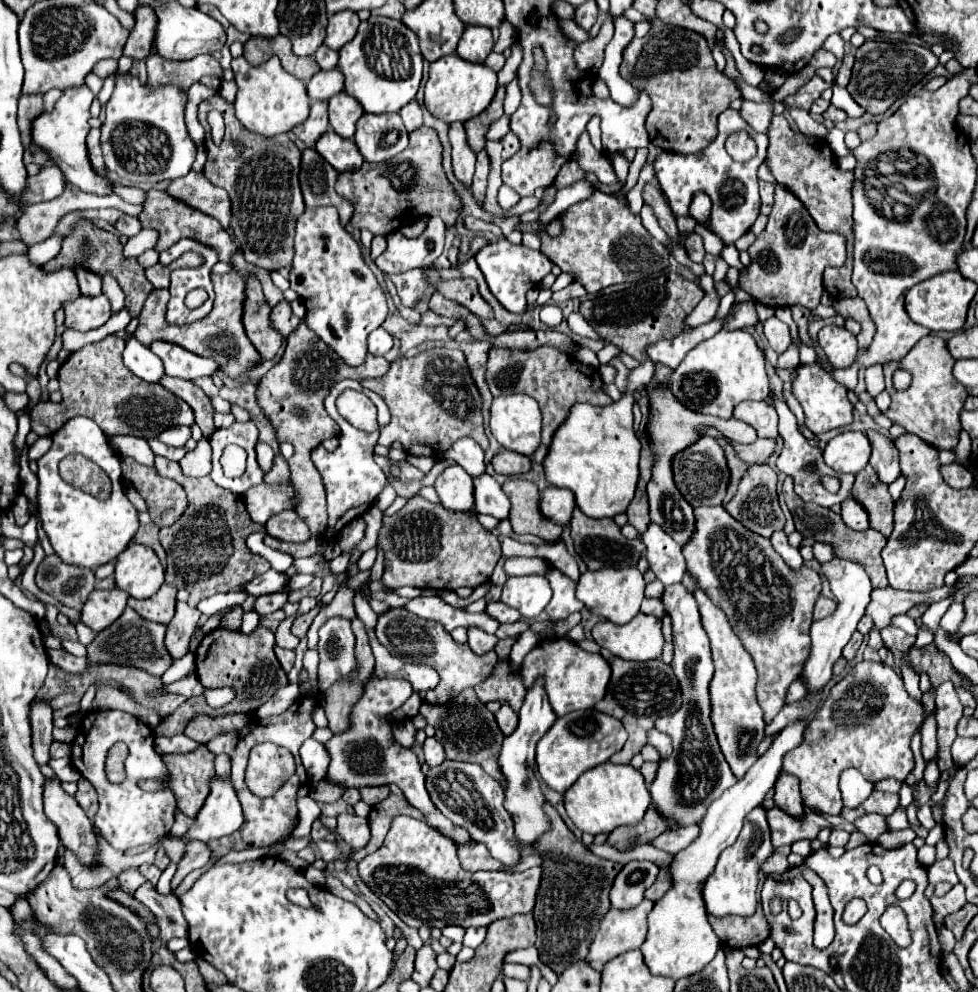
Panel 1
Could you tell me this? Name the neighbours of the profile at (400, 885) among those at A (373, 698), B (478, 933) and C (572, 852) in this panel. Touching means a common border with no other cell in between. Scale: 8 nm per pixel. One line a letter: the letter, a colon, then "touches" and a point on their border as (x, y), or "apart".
A: touches (441, 832)
B: touches (476, 926)
C: touches (537, 889)

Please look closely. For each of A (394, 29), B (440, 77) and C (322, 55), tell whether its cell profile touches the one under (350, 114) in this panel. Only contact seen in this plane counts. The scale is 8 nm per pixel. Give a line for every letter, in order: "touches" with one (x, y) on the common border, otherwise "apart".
A: touches (356, 100)
B: apart
C: apart

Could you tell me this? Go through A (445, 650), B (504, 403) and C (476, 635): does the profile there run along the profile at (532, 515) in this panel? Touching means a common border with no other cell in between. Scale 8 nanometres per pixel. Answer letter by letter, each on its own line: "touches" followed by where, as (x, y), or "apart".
A: apart
B: apart
C: apart

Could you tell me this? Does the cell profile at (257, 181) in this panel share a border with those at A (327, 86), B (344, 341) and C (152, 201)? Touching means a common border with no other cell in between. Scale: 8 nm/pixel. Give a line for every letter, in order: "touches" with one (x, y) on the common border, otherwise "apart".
A: apart
B: touches (293, 236)
C: touches (233, 239)

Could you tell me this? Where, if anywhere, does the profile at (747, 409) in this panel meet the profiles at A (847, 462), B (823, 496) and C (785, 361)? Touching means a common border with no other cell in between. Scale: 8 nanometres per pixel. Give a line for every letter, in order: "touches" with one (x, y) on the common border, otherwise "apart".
A: apart
B: touches (777, 420)
C: apart

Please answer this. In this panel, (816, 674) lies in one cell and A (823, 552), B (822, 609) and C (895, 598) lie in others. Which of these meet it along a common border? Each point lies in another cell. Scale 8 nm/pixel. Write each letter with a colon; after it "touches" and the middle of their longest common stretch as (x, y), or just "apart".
A: touches (829, 560)
B: touches (828, 615)
C: touches (868, 602)

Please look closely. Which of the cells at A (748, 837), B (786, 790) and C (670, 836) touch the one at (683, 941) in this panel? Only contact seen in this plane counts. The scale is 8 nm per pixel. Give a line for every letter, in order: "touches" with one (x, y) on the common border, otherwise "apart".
A: touches (718, 858)
B: touches (777, 779)
C: touches (691, 841)

